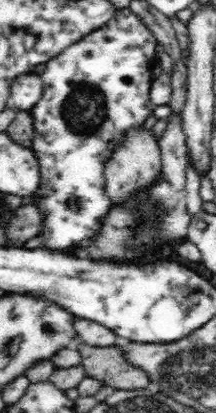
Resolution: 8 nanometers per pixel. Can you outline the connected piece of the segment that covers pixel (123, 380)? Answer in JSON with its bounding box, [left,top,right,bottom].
[76,341,150,389]

